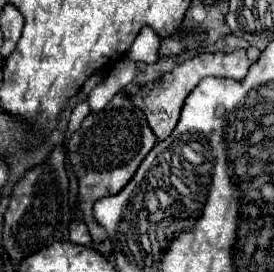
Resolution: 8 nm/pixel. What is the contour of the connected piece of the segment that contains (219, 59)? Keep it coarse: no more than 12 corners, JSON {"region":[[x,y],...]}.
{"region":[[244,50],[206,52],[132,96],[158,140],[178,124],[186,96],[206,76],[242,80]]}

